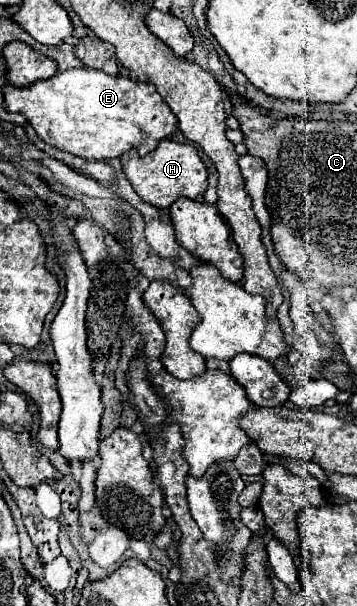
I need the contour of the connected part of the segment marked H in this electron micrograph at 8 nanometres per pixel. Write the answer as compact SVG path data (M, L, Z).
M165 139L159 143L155 151L151 151L145 157L139 157L137 151L127 151L121 155L121 165L131 181L137 195L159 209L169 209L179 197L197 199L207 189L207 167L203 165L197 149L191 143L177 143L171 139Z

